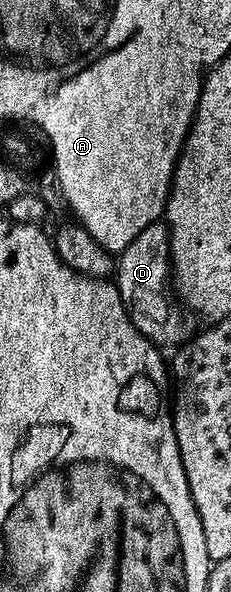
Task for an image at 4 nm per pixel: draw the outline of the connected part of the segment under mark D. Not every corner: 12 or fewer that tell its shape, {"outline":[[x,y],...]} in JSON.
{"outline":[[146,230],[117,254],[113,280],[132,325],[158,346],[192,335],[160,293],[169,232]]}

